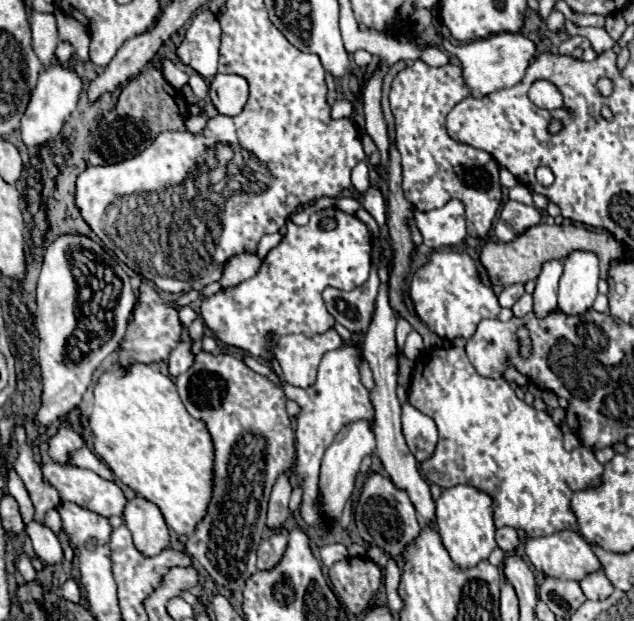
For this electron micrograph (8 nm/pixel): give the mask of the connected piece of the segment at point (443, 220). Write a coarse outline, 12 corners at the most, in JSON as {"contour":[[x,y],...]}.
{"contour":[[450,200],[414,218],[428,248],[466,238],[464,206]]}

